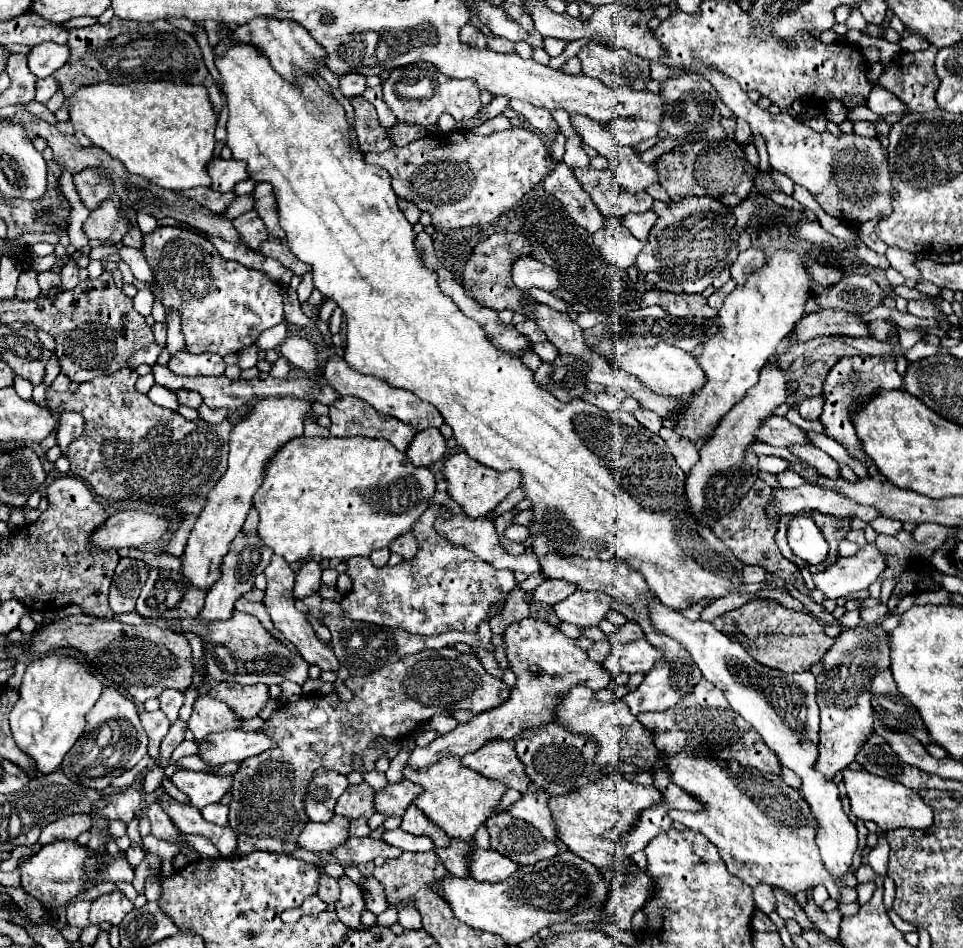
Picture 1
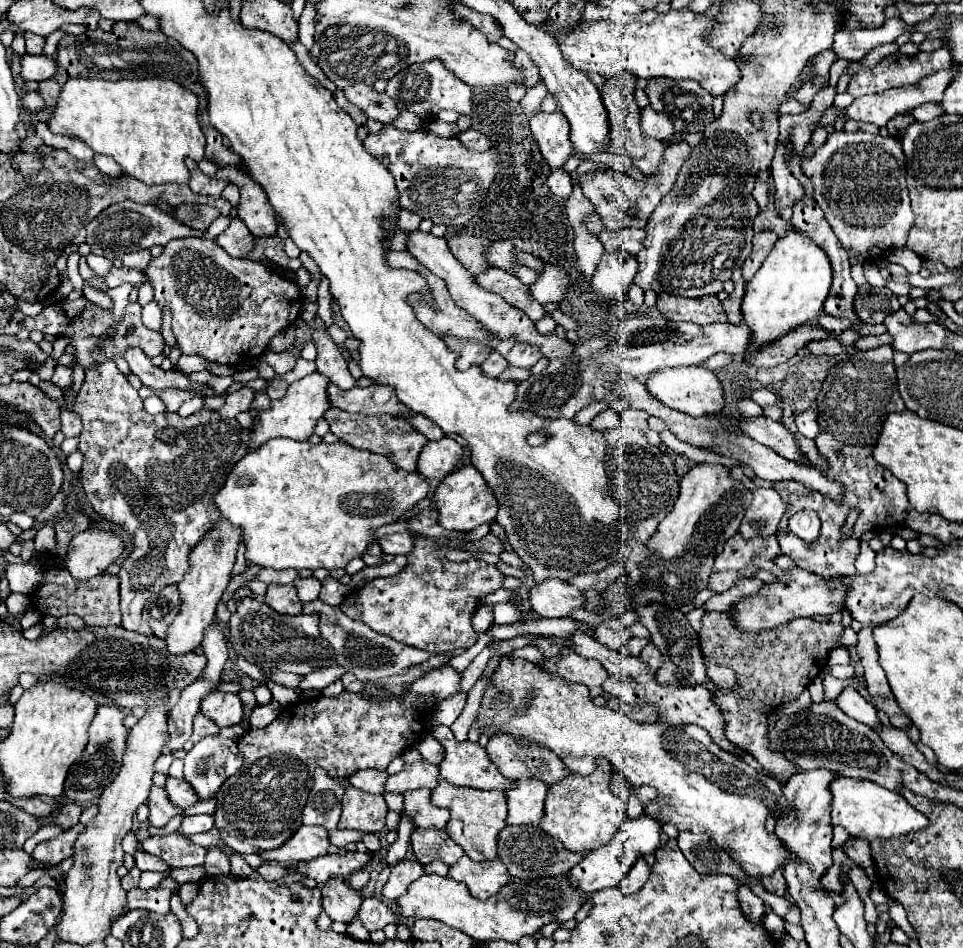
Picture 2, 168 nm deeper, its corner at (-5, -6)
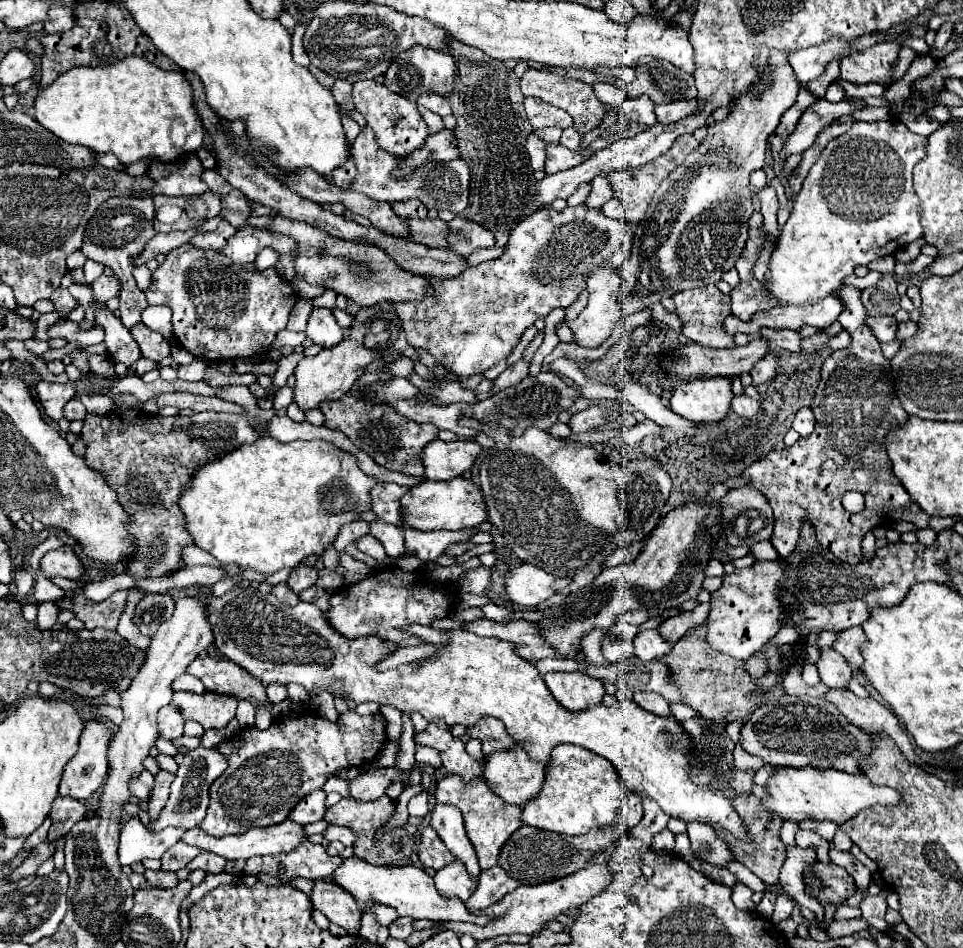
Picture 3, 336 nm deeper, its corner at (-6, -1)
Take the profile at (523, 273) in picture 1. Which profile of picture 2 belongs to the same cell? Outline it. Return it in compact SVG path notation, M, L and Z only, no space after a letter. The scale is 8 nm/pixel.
M509 240L491 242L489 248L485 250L485 260L493 266L505 268L507 272L511 272L513 266L517 266L517 262L513 258L513 244L509 244Z

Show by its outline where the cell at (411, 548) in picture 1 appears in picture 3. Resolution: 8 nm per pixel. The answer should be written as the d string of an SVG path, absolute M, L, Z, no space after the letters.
M374 521L374 523L370 523L370 535L374 535L384 545L388 555L402 557L406 553L404 529L388 525L388 523L382 523L382 521Z

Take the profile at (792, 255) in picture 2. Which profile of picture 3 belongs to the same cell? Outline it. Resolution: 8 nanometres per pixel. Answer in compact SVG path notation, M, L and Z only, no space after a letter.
M892 119L874 123L856 121L850 131L832 139L808 171L790 219L780 229L778 243L770 257L770 275L764 281L764 291L776 299L778 305L808 307L836 291L844 277L854 273L856 265L868 265L870 261L892 255L896 249L920 239L920 207L912 189L912 169L924 153L926 137L908 131L902 121Z

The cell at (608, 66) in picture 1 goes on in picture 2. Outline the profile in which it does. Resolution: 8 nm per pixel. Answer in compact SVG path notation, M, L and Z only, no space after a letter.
M625 72L621 76L613 76L605 80L605 86L601 88L601 96L603 96L603 104L607 108L607 116L609 116L609 148L603 148L603 152L609 154L626 154L631 156L631 160L635 162L635 166L643 172L643 174L655 174L657 166L663 158L665 146L659 140L653 140L649 136L645 136L641 132L639 126L639 116L641 110L635 102L635 76Z

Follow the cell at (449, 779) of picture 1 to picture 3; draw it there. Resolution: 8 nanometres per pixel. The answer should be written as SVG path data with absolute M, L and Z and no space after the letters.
M446 775L442 781L436 783L434 797L436 797L436 803L452 803L462 811L466 835L476 849L482 869L490 869L496 865L502 843L506 843L506 839L514 833L514 829L522 825L520 821L522 809L504 803L498 795L494 795L494 791L488 787L484 779L478 779L478 783L462 783L458 775Z

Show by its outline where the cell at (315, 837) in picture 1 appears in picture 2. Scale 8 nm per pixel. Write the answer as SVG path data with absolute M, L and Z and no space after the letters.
M299 826L293 836L281 844L281 848L273 848L269 852L257 852L259 858L267 862L277 862L283 866L295 866L303 860L313 860L325 856L329 850L329 834L321 826Z

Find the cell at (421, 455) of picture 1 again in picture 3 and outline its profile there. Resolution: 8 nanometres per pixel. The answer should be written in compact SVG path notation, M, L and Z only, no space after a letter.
M430 441L422 451L422 463L426 469L426 479L430 481L448 481L472 467L480 453L476 441Z

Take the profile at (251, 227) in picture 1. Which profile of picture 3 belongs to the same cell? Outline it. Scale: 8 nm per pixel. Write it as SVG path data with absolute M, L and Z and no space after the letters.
M222 221L216 231L198 233L194 239L190 239L190 243L192 243L194 247L198 247L198 249L214 249L214 251L218 251L218 249L226 247L226 241L228 241L232 235L236 235L236 231L238 231L236 227L232 227L230 223L224 223L224 221Z

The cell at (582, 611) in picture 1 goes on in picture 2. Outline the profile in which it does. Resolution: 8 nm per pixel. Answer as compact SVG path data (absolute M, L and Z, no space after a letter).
M543 580L529 590L531 610L543 618L567 618L571 608L581 608L583 602L579 588L565 580Z

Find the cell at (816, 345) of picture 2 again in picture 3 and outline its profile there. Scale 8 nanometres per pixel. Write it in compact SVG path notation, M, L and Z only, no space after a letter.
M764 331L762 337L786 351L802 351L802 335L796 331Z

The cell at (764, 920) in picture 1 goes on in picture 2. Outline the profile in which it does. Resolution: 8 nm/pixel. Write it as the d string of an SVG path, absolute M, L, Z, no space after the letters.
M741 884L739 888L739 900L741 900L741 908L745 912L745 916L757 924L761 924L761 916L765 914L765 908L763 908L763 900L759 900L751 888L747 884Z

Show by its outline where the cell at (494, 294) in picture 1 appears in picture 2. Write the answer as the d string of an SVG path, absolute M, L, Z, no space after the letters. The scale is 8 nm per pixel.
M447 234L445 236L449 250L453 252L453 256L471 272L477 274L485 268L489 268L489 264L485 262L485 258L481 256L485 244L481 244L481 238L469 236L469 234Z

